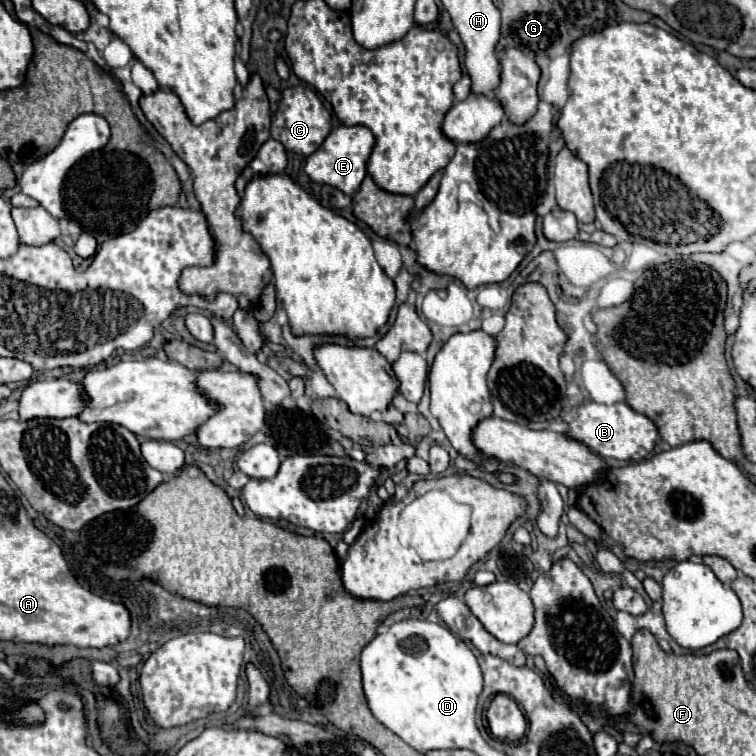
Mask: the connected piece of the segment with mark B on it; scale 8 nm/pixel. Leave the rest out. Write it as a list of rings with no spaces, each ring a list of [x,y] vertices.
[[[588,401],[588,403],[576,407],[576,417],[568,423],[566,435],[570,439],[584,443],[592,453],[596,453],[600,457],[614,457],[614,459],[622,459],[622,461],[640,461],[654,449],[654,443],[658,439],[658,429],[648,417],[636,413],[626,403],[600,405],[600,403]]]

